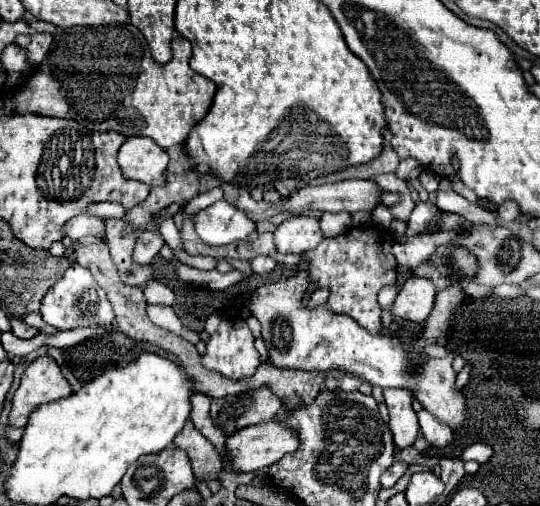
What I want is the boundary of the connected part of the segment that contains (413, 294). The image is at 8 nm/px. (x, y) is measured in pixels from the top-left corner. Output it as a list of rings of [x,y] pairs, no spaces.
[[[407,277],[395,303],[391,305],[391,315],[413,323],[421,323],[431,315],[433,303],[435,303],[433,283],[421,277]]]

